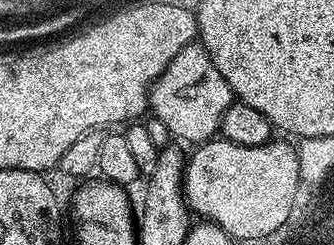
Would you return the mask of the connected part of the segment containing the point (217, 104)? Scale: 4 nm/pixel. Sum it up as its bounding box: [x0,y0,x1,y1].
[149,44,235,144]

